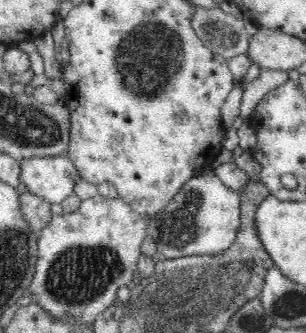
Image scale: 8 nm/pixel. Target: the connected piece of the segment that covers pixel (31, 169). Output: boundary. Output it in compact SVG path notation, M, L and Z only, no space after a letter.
M34 156L19 161L19 183L29 193L48 203L61 203L73 193L73 181L80 177L72 160L62 156Z

